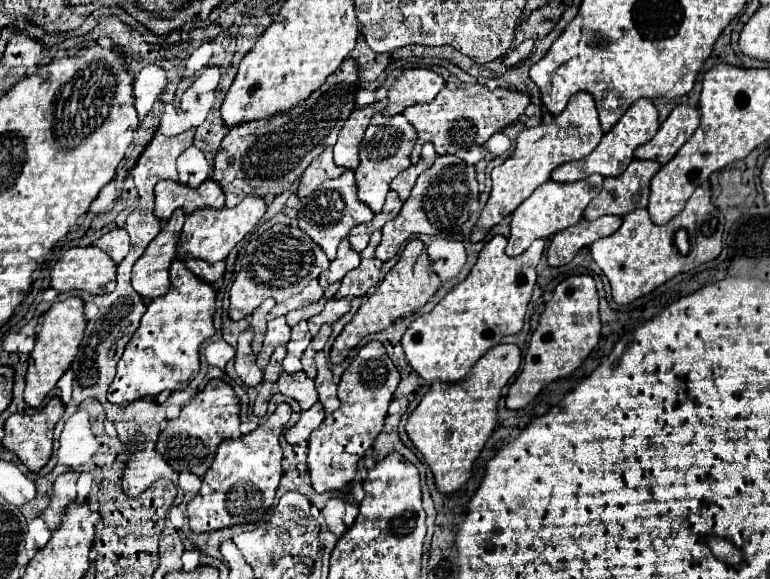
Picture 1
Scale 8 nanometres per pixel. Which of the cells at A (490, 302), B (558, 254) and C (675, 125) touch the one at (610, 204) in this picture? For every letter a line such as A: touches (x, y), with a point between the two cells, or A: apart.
A: apart
B: touches (601, 215)
C: touches (649, 159)

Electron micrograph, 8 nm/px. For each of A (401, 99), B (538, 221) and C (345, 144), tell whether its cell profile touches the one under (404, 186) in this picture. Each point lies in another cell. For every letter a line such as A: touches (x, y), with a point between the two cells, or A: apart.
A: apart
B: apart
C: apart

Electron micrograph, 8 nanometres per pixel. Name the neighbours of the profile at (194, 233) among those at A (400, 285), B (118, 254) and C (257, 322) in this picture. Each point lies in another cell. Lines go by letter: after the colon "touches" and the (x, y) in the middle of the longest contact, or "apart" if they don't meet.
A: apart
B: apart
C: apart

